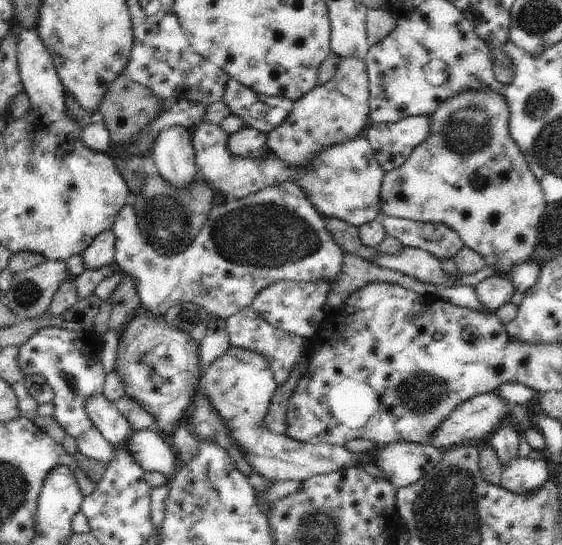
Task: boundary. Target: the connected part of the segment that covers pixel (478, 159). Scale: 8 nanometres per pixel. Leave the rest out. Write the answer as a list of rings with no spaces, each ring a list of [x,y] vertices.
[[[468,89],[438,105],[430,115],[430,137],[420,143],[398,169],[386,172],[381,184],[380,209],[383,215],[423,223],[444,223],[460,235],[463,245],[496,267],[495,275],[506,275],[520,263],[531,261],[540,234],[540,217],[546,209],[546,197],[538,179],[526,167],[526,161],[510,139],[510,109],[496,91]]]

